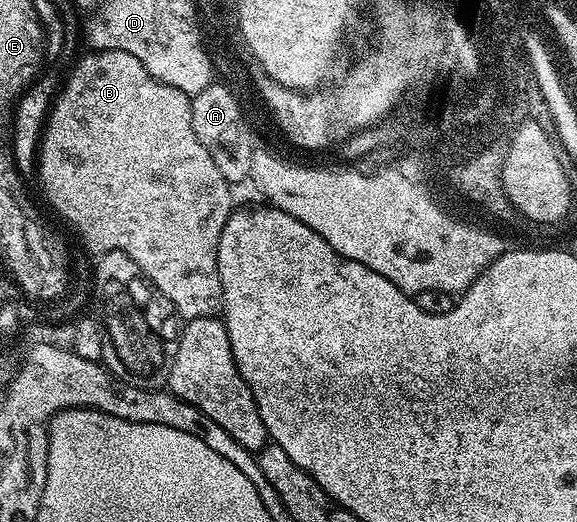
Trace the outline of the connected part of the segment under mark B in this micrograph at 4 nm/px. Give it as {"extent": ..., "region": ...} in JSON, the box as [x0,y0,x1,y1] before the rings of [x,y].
{"extent":[37,50,233,321],"region":[[[91,50],[88,53],[88,56],[83,56],[76,62],[75,69],[71,73],[66,73],[50,112],[47,113],[47,122],[43,126],[43,135],[39,142],[37,180],[43,183],[43,192],[47,195],[48,202],[79,231],[80,238],[95,251],[95,254],[113,250],[129,254],[129,258],[137,262],[139,271],[146,276],[148,284],[175,308],[176,316],[184,321],[219,316],[223,310],[223,291],[217,270],[217,246],[221,242],[221,230],[225,230],[225,222],[233,211],[233,203],[231,204],[233,188],[221,176],[209,151],[193,132],[193,119],[190,113],[192,97],[153,78],[149,70],[145,70],[145,66],[141,66],[141,62],[133,58],[133,54],[125,54],[125,50],[112,52]]]}

